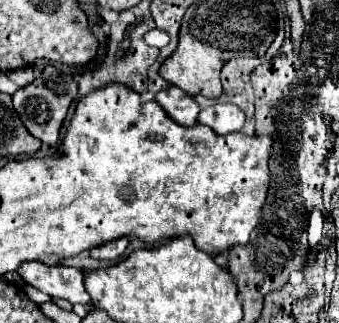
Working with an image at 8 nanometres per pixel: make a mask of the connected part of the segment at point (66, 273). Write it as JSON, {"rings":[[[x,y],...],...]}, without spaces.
{"rings":[[[29,261],[23,263],[17,273],[23,277],[25,283],[33,285],[35,289],[51,295],[51,297],[61,297],[67,299],[69,303],[89,303],[89,293],[85,291],[83,285],[83,271],[75,267],[65,267],[65,265],[45,265],[41,261]]]}

